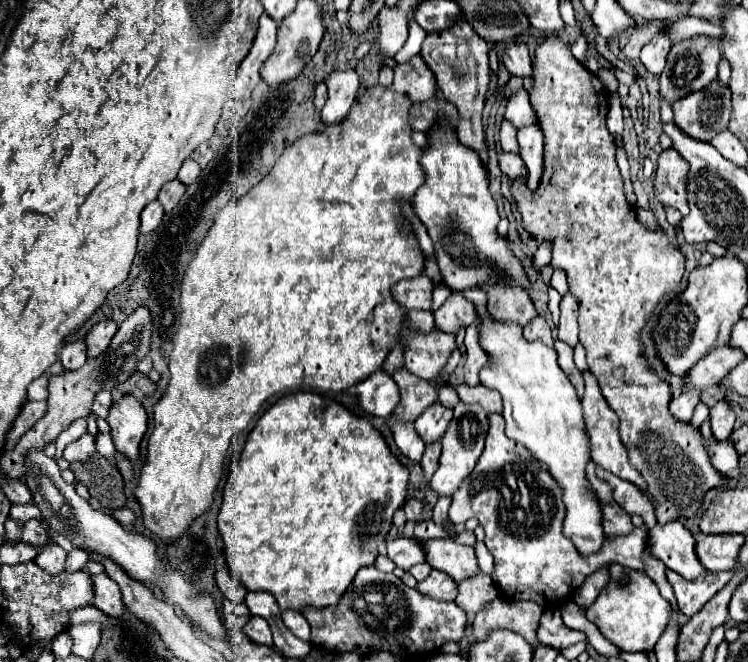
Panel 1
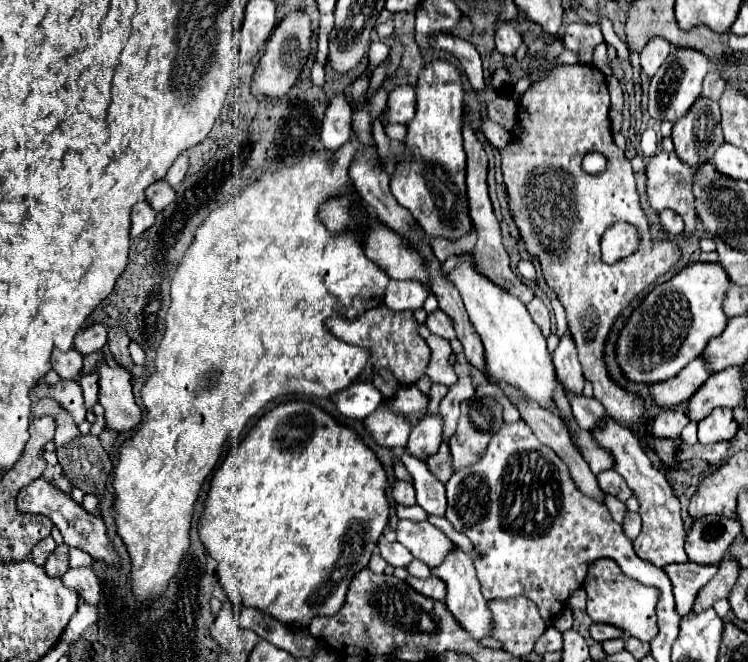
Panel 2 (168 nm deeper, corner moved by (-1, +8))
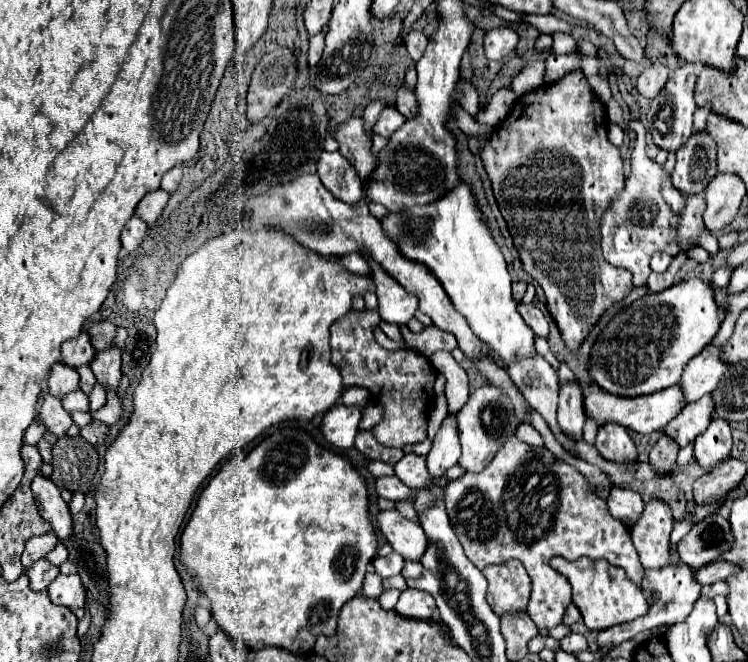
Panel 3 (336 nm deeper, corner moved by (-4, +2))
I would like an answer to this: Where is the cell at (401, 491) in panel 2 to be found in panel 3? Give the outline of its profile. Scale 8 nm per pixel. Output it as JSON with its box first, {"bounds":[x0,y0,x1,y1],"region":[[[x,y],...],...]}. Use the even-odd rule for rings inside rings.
{"bounds":[377,476,413,500],"region":[[[385,476],[385,478],[377,480],[377,492],[381,498],[407,500],[413,490],[409,486],[403,486],[403,482],[399,482],[397,476]]]}

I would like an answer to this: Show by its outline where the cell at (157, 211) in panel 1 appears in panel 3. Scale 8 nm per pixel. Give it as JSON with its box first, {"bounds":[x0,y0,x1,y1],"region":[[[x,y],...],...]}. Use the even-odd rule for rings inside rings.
{"bounds":[121,216,149,252],"region":[[[133,216],[133,218],[125,224],[125,228],[123,228],[123,232],[121,232],[123,250],[125,250],[125,252],[137,250],[137,248],[141,246],[141,242],[143,242],[147,230],[149,230],[147,222],[143,222],[143,220],[139,220],[137,216]]]}

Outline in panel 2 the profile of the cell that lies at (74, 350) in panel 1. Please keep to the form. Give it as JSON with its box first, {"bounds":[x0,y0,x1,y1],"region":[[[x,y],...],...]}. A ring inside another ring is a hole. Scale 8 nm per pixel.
{"bounds":[50,348,82,380],"region":[[[74,348],[68,352],[52,352],[50,362],[52,370],[62,380],[78,380],[82,374],[82,354],[76,352]]]}

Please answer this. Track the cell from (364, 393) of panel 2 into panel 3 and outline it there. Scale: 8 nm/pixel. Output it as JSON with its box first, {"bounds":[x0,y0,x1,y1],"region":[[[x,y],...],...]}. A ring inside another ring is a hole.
{"bounds":[321,404,363,448],"region":[[[337,404],[327,410],[321,432],[325,440],[337,448],[353,448],[353,438],[359,430],[363,408],[361,406],[345,406]]]}

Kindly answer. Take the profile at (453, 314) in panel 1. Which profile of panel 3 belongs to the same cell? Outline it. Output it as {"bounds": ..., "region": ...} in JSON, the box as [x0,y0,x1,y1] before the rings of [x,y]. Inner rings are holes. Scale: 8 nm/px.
{"bounds":[400,325,457,356],"region":[[[406,325],[400,326],[400,328],[407,346],[421,352],[423,356],[431,356],[435,350],[449,350],[451,352],[453,348],[457,348],[453,334],[439,330],[437,326],[429,326],[419,333],[412,333]]]}

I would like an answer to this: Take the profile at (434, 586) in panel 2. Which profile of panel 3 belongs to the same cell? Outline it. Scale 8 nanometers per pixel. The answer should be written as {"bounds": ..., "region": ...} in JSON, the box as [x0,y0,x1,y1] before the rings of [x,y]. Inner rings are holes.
{"bounds":[395,588,437,618],"region":[[[415,588],[403,590],[401,598],[395,606],[395,612],[403,614],[405,618],[431,618],[435,610],[437,610],[437,606],[435,606],[435,600],[431,598],[431,594],[415,590]]]}

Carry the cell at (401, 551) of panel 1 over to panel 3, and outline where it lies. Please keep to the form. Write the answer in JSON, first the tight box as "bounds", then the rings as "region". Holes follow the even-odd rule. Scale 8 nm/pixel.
{"bounds":[373,552,405,578],"region":[[[391,552],[389,556],[377,556],[377,558],[373,560],[373,566],[375,566],[377,574],[381,574],[383,578],[391,578],[391,576],[401,574],[403,562],[405,562],[405,560],[403,560],[401,554]]]}

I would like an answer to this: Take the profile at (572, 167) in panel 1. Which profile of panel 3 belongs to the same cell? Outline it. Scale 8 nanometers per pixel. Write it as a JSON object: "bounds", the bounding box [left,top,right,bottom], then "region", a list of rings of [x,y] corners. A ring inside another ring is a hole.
{"bounds":[481,70,635,352],"region":[[[575,70],[555,84],[539,86],[539,90],[517,98],[511,114],[497,126],[489,144],[481,150],[481,160],[491,178],[495,200],[507,220],[523,268],[541,284],[549,312],[561,330],[561,338],[573,352],[585,342],[601,314],[635,288],[631,272],[607,264],[601,254],[599,222],[611,200],[619,196],[625,186],[623,158],[619,148],[609,142],[607,126],[605,106],[599,102],[595,90],[591,90],[585,74]]]}

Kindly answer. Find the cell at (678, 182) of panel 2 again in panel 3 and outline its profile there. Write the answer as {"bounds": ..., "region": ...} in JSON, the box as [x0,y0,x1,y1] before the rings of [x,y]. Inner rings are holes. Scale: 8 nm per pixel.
{"bounds":[601,120,703,286],"region":[[[639,120],[629,122],[629,128],[634,129],[637,138],[633,154],[631,154],[631,176],[627,178],[625,190],[619,198],[615,198],[601,220],[601,248],[603,256],[609,264],[617,268],[627,268],[633,272],[633,284],[641,286],[647,282],[651,272],[649,260],[655,250],[669,252],[677,256],[679,252],[687,252],[697,246],[697,238],[703,226],[703,194],[683,194],[685,208],[683,212],[675,212],[661,194],[661,184],[669,174],[663,164],[647,158],[645,154],[646,129]]]}

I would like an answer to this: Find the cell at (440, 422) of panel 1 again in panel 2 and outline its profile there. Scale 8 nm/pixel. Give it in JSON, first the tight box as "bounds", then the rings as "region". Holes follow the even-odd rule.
{"bounds":[406,414,440,460],"region":[[[426,414],[416,428],[410,432],[410,440],[406,444],[406,450],[420,458],[428,460],[432,454],[436,454],[440,448],[440,418]]]}

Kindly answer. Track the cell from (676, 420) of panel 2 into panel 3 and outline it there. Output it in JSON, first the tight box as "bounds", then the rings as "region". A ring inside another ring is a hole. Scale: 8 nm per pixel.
{"bounds":[649,434,679,474],"region":[[[663,434],[653,444],[651,454],[649,454],[649,462],[651,462],[655,472],[665,474],[671,470],[673,462],[677,460],[677,454],[679,454],[679,446],[675,446],[675,440],[671,440],[671,438],[667,438],[667,434]]]}

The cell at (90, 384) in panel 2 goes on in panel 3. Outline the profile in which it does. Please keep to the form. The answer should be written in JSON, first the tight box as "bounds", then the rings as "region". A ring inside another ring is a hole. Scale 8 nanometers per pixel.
{"bounds":[77,366,97,394],"region":[[[79,366],[77,372],[81,374],[81,390],[83,390],[85,394],[89,394],[89,392],[93,390],[95,382],[97,382],[95,376],[93,376],[93,372],[91,372],[91,368],[89,368],[89,366]]]}

